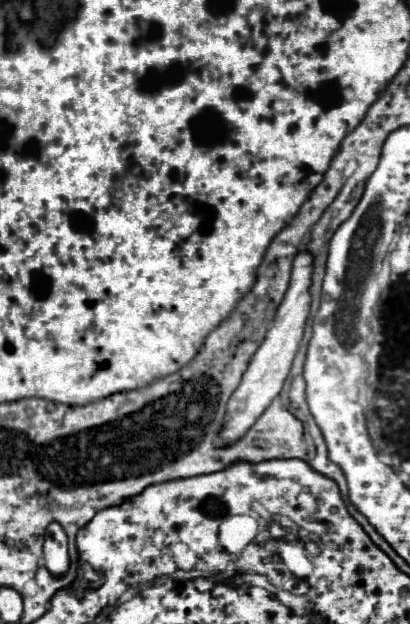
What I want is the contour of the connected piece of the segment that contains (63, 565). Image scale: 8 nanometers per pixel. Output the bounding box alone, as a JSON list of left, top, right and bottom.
[44,522,70,578]

